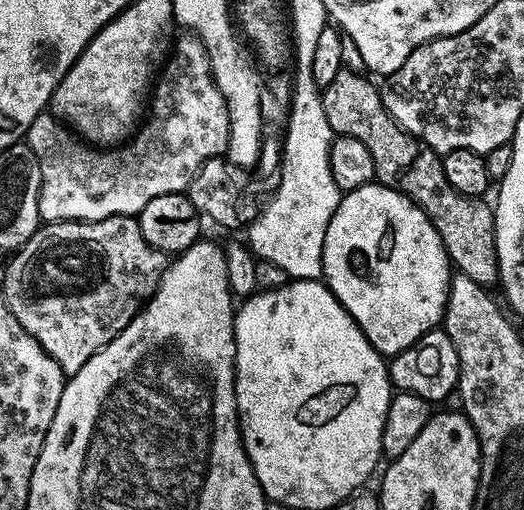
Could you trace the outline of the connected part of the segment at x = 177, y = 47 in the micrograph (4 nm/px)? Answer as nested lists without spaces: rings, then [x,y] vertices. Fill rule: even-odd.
[[[193,35],[179,36],[173,42],[148,102],[148,116],[139,130],[121,147],[103,151],[91,147],[79,139],[53,113],[43,111],[32,119],[24,141],[40,163],[42,186],[38,200],[38,215],[43,222],[52,221],[99,221],[105,217],[128,217],[136,215],[156,195],[168,195],[189,190],[190,181],[199,167],[213,157],[223,156],[230,147],[230,108],[224,95],[216,87],[210,73],[210,57],[204,43]]]

